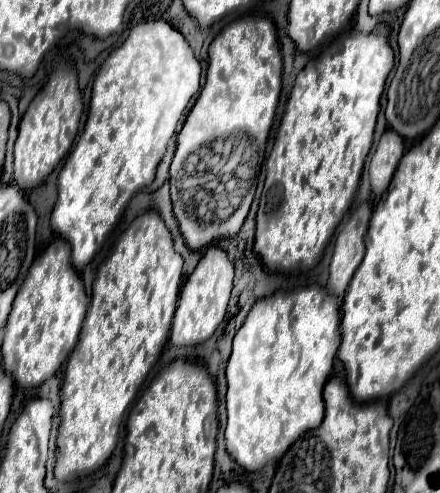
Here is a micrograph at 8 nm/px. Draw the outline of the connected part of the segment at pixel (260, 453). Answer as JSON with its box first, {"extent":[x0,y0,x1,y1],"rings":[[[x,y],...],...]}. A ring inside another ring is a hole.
{"extent":[226,285,340,471],"rings":[[[310,285],[302,291],[292,291],[292,293],[284,293],[284,291],[278,291],[276,295],[272,297],[264,297],[260,301],[256,301],[256,305],[252,307],[252,311],[248,313],[244,325],[238,329],[236,337],[234,337],[234,347],[232,347],[232,355],[230,355],[230,361],[228,361],[228,367],[226,367],[226,377],[228,377],[228,427],[226,427],[226,449],[228,453],[232,455],[232,459],[242,465],[244,469],[248,471],[258,471],[262,469],[268,461],[278,461],[286,451],[288,447],[306,431],[310,429],[316,429],[322,419],[324,419],[324,399],[322,399],[322,389],[326,385],[326,379],[332,371],[332,365],[334,365],[334,355],[340,347],[340,301],[338,297],[330,295],[324,287],[320,285]]]}

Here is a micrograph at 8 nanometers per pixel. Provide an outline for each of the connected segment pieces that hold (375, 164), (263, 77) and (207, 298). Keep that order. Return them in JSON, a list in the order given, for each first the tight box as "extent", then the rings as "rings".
[{"extent":[370,129,404,195],"rings":[[[388,129],[382,135],[376,153],[372,155],[370,161],[370,183],[374,195],[382,195],[388,189],[402,153],[404,153],[404,139],[396,131]]]},{"extent":[172,15,282,181],"rings":[[[248,15],[228,25],[210,45],[210,65],[206,85],[198,101],[188,113],[182,131],[178,133],[178,147],[172,163],[172,177],[176,181],[184,159],[202,145],[220,137],[230,137],[238,131],[248,133],[262,145],[268,139],[278,97],[282,89],[282,51],[276,39],[276,27],[270,17]]]},{"extent":[170,247,234,347],"rings":[[[208,247],[204,257],[200,259],[198,267],[194,273],[186,279],[180,299],[178,299],[178,309],[172,321],[172,331],[170,331],[170,343],[176,347],[186,347],[186,345],[200,345],[206,339],[210,339],[216,331],[216,327],[222,323],[232,291],[232,279],[234,279],[234,263],[226,257],[226,253],[218,247]]]}]

